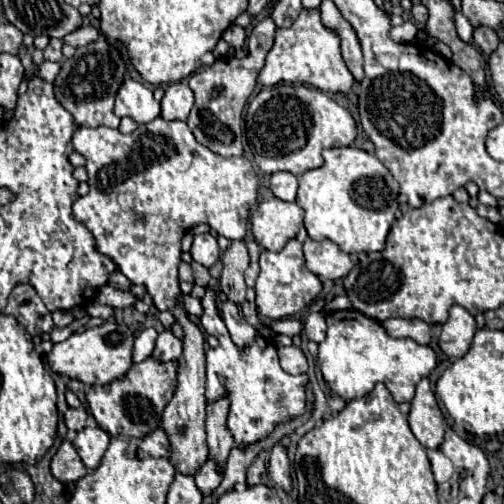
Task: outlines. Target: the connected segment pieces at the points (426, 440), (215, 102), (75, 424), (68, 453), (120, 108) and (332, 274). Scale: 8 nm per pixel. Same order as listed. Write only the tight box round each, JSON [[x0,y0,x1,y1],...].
[[409,378,445,450],[187,18,275,156],[65,408,87,430],[51,440,87,484],[115,80,161,124],[303,238,353,278]]

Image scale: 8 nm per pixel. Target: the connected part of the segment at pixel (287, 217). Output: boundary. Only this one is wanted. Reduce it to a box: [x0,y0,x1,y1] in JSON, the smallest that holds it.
[251,198,303,252]

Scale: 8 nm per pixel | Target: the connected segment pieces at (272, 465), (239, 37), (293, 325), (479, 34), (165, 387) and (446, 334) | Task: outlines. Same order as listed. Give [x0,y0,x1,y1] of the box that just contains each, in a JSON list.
[[269,444,291,494],[223,24,245,50],[271,318,303,336],[473,28,499,54],[87,358,175,438],[439,306,477,358]]

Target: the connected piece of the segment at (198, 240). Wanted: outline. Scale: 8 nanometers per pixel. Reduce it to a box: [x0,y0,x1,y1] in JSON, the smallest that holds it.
[191,234,221,268]

